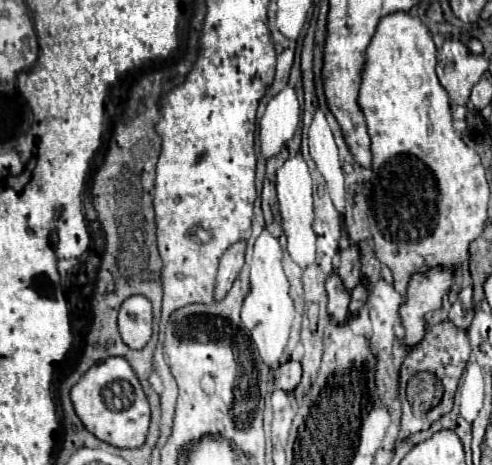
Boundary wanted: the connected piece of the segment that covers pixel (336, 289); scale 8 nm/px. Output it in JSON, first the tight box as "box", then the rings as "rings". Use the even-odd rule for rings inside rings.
{"box":[327,275,349,325],"rings":[[[329,275],[327,279],[327,295],[329,305],[327,311],[337,325],[343,325],[349,317],[349,291],[345,289],[343,281],[337,275]]]}

